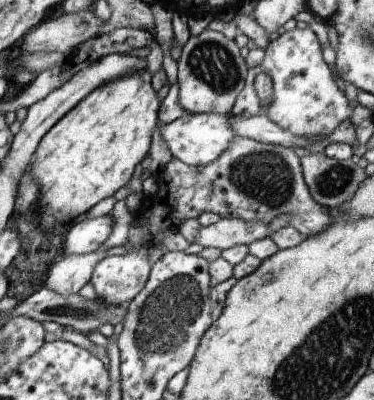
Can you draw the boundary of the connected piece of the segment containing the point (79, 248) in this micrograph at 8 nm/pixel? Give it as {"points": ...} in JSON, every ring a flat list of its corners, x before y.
{"points":[[112,214,103,215,101,217,86,219,82,222,72,223,68,236,65,236,64,252,62,257,68,255,87,255,93,253,100,248,100,244,104,244,108,236,112,232,114,226,114,218]]}

